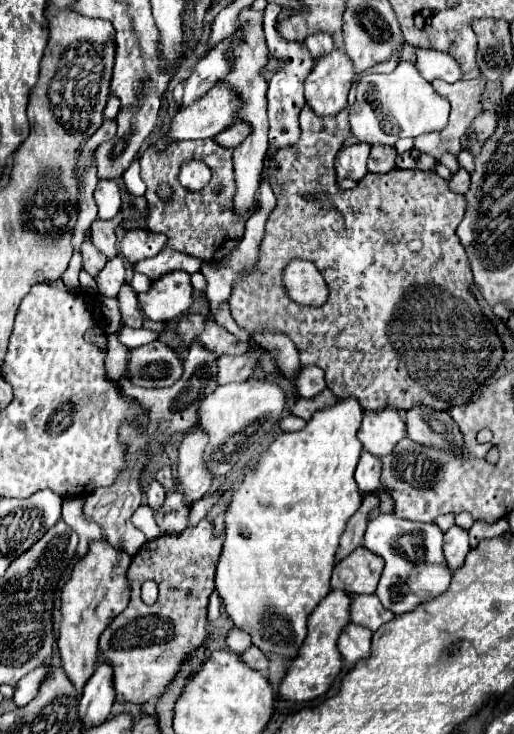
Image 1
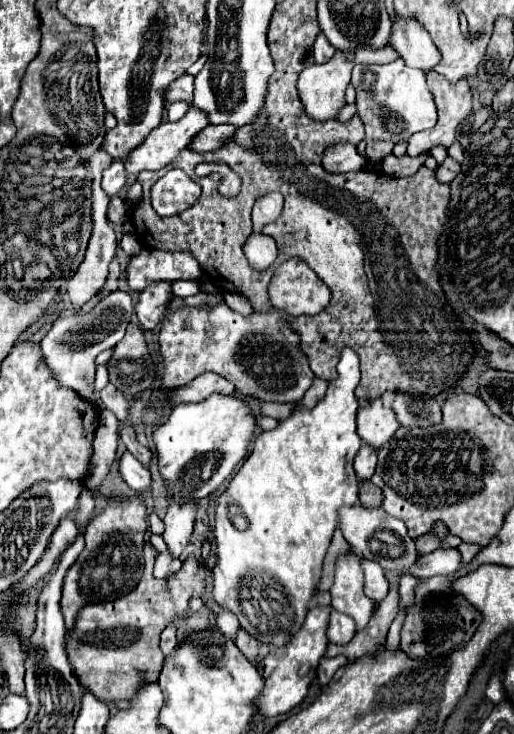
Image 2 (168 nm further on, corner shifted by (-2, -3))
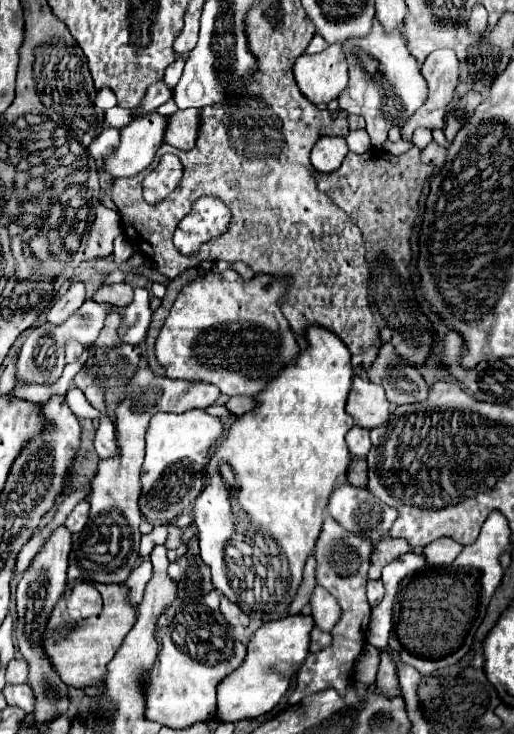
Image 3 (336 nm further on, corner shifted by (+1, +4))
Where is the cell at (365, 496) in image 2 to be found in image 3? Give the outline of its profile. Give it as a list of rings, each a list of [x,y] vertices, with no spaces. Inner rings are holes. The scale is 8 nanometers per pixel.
[[[353,457],[347,469],[347,481],[355,483],[355,487],[365,487],[367,483],[367,463],[361,457]]]

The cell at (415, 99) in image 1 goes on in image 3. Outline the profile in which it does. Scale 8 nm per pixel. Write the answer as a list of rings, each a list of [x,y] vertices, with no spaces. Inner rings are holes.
[[[373,19],[373,27],[365,37],[343,41],[343,53],[349,63],[349,85],[339,95],[339,107],[347,113],[361,115],[367,123],[367,133],[373,147],[381,147],[387,139],[387,131],[393,125],[403,125],[419,105],[427,99],[427,83],[419,71],[417,61],[411,57],[401,31],[385,31],[383,25]]]

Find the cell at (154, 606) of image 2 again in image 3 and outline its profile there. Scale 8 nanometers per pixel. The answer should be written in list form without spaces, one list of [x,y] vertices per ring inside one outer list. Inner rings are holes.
[[[97,583],[99,593],[103,595],[103,611],[97,617],[89,619],[71,619],[65,609],[65,599],[61,597],[57,605],[51,611],[51,617],[47,621],[41,645],[61,677],[65,685],[83,689],[87,685],[97,685],[99,677],[107,671],[107,663],[115,657],[117,649],[121,647],[125,635],[131,631],[131,625],[135,623],[135,607],[127,603],[127,589],[125,587],[113,587],[113,585],[101,585]]]

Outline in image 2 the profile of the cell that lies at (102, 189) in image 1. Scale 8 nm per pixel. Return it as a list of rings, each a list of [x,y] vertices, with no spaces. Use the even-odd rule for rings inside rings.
[[[114,160],[112,166],[104,172],[102,190],[112,198],[112,196],[118,196],[118,194],[120,194],[120,190],[124,188],[124,184],[126,184],[124,162],[122,162],[122,160]]]

